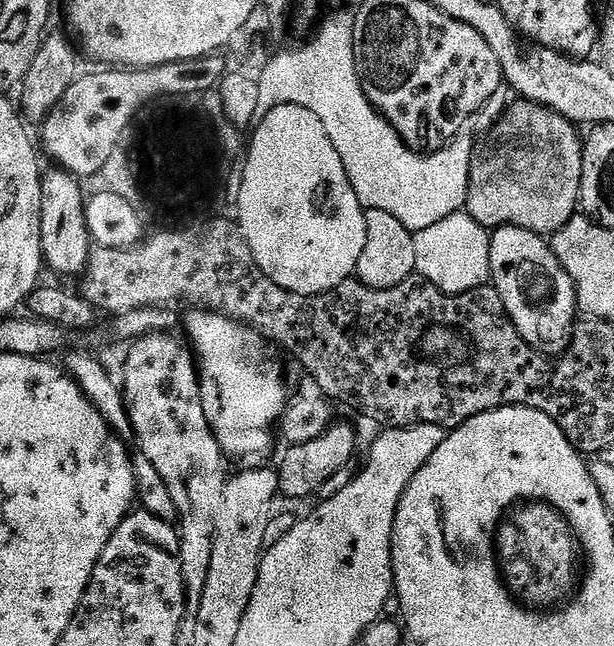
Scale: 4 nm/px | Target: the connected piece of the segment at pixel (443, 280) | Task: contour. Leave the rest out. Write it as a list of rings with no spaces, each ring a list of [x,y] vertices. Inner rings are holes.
[[[461,210],[458,212],[455,212],[454,215],[448,215],[445,219],[442,220],[442,222],[434,223],[434,224],[428,224],[422,231],[420,236],[423,240],[426,240],[425,245],[425,251],[427,252],[428,256],[431,256],[430,262],[424,264],[420,268],[421,274],[430,279],[431,282],[429,282],[435,289],[443,291],[443,293],[447,295],[455,295],[455,294],[463,294],[465,292],[472,292],[476,288],[485,287],[489,281],[488,278],[491,276],[493,277],[494,271],[493,271],[493,245],[494,240],[491,234],[491,231],[489,232],[470,214],[467,213],[466,210]]]

